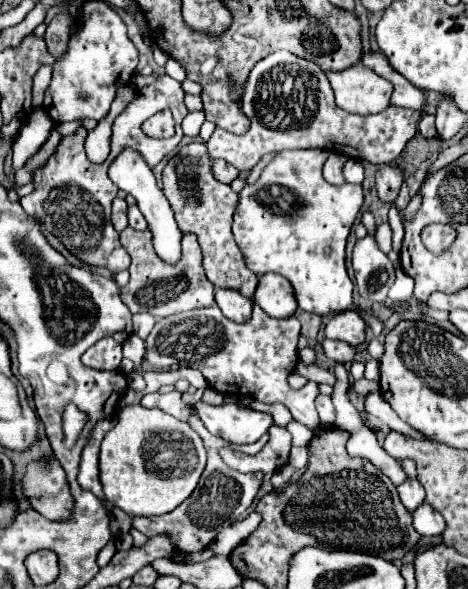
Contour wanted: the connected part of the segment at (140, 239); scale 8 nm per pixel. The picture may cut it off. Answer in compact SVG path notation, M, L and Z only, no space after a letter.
M128 226L128 228L124 228L124 232L120 232L120 244L132 258L132 264L128 268L130 282L120 292L122 302L130 308L132 314L148 312L154 318L164 318L164 316L172 316L176 312L208 308L214 304L214 286L204 276L202 252L200 252L200 246L198 246L194 234L186 234L182 238L182 260L176 266L164 264L154 254L148 230L136 232Z

